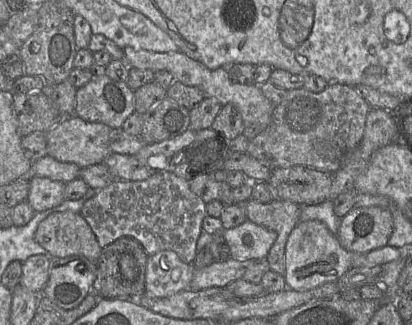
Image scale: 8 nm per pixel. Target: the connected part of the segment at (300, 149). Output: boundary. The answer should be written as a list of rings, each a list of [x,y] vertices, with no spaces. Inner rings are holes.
[[[329,83],[320,93],[305,88],[286,91],[281,103],[274,108],[270,124],[250,141],[247,153],[272,170],[307,166],[334,174],[342,166],[346,155],[361,142],[371,106],[354,87],[340,83]]]

